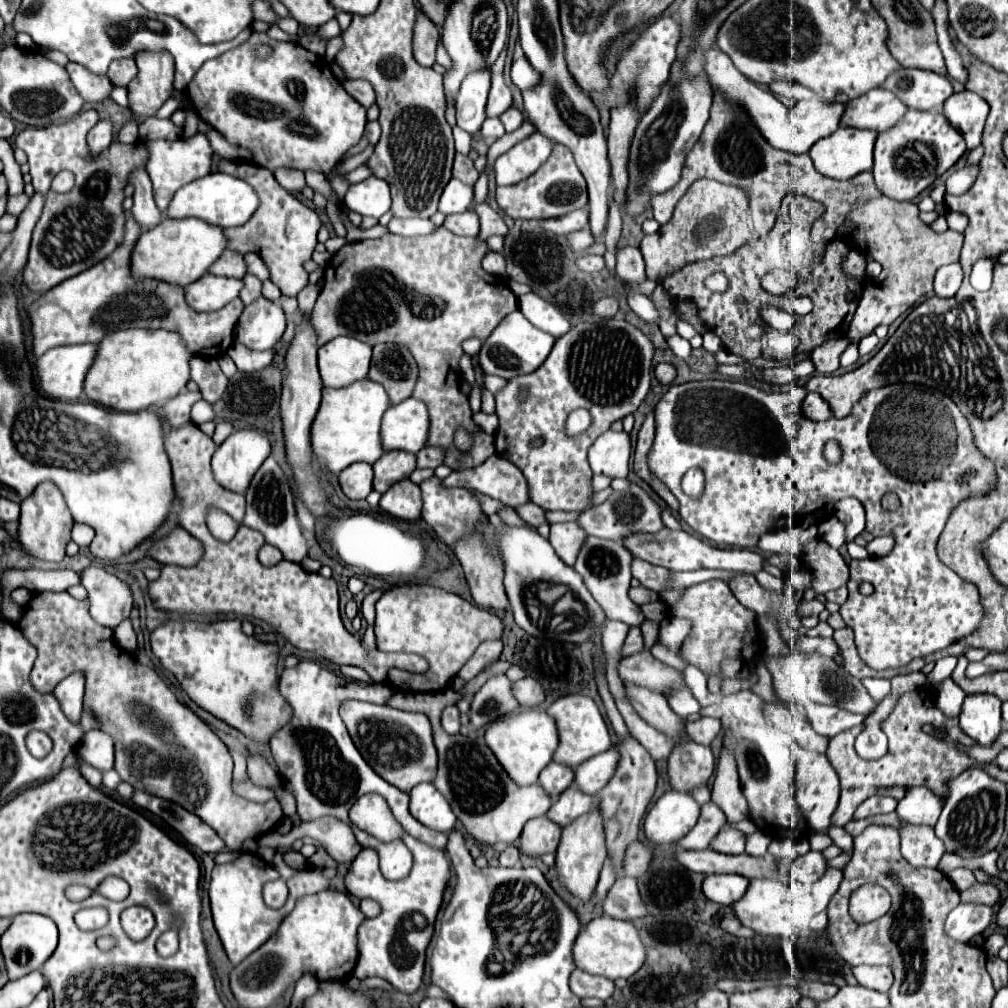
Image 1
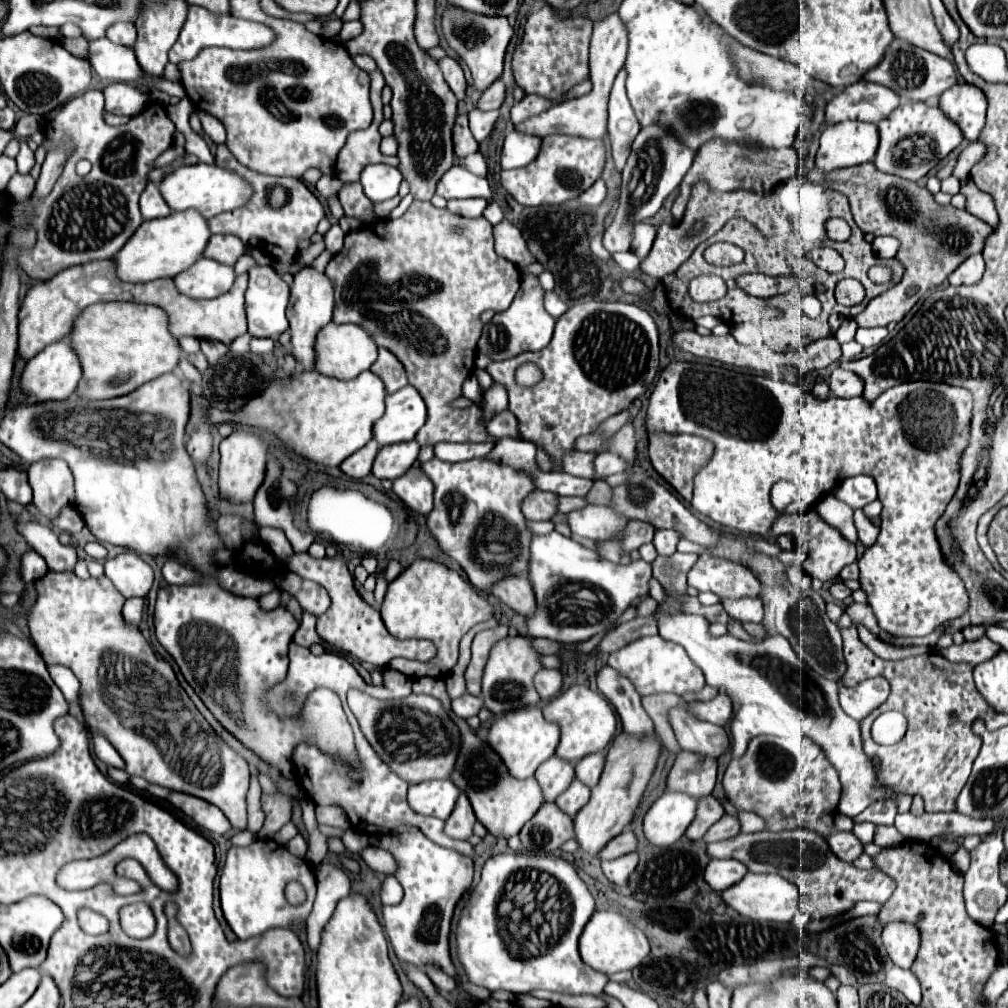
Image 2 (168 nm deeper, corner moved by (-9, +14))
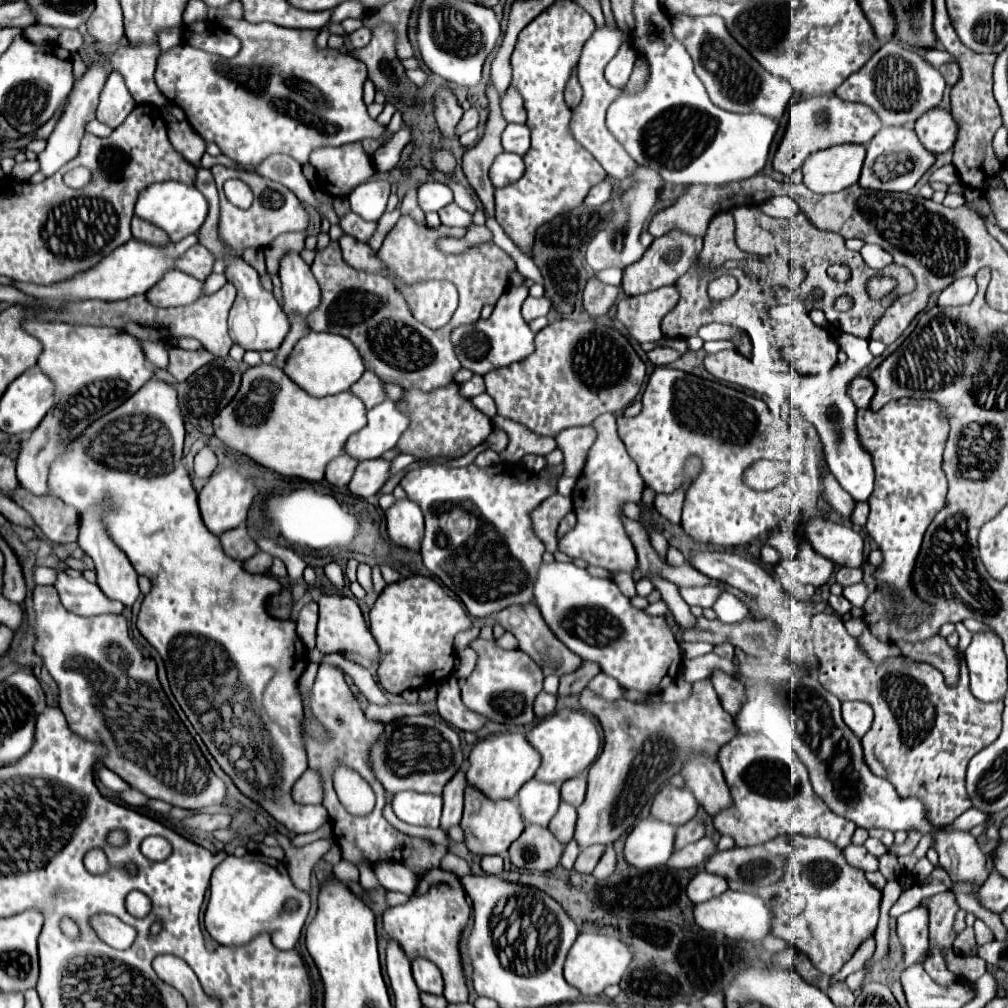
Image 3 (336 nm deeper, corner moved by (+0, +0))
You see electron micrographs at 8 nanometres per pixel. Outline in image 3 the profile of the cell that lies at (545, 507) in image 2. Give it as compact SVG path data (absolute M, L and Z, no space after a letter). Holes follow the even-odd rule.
M561 494L549 496L543 504L539 504L531 512L535 534L543 540L547 552L551 552L551 554L557 550L557 538L555 538L557 526L559 526L561 518L567 512L571 512L571 498L569 496L561 496Z

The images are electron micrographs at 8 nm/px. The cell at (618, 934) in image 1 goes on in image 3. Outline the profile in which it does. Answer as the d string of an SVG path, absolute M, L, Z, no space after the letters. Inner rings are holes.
M581 932L577 936L573 948L569 950L563 976L569 984L573 984L581 992L581 996L599 996L599 994L603 994L603 988L607 988L611 984L619 984L629 962L631 962L631 952L629 952L627 944L623 944L621 940L601 936L601 934Z

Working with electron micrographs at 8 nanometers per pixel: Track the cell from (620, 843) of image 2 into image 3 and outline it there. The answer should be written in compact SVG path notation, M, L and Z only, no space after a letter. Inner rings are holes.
M593 844L593 846L589 846L589 848L583 848L573 868L575 868L577 872L581 872L581 874L591 874L593 868L597 866L597 862L599 862L603 850L605 850L603 844Z

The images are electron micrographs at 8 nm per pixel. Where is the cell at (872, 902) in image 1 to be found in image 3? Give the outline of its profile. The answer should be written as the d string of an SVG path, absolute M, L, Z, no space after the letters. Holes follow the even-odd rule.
M779 836L761 846L731 848L725 852L715 852L705 864L709 874L717 874L727 880L731 890L751 892L761 896L769 910L773 912L771 934L787 940L793 948L807 954L815 968L825 974L837 974L843 964L855 954L859 944L873 936L879 920L879 902L881 892L865 878L865 872L849 866L843 850L829 844L829 840L809 838L809 836Z

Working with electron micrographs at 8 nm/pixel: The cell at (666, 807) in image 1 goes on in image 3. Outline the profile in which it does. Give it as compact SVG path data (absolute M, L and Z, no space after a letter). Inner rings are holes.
M645 818L635 824L625 840L623 856L633 868L649 870L663 866L673 854L675 826Z

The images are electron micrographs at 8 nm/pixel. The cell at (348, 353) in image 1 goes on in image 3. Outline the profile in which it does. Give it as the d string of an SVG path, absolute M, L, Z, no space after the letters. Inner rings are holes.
M309 332L291 350L289 358L283 364L283 372L307 394L311 394L315 398L323 398L323 396L331 396L331 394L349 390L361 378L365 368L363 368L363 360L361 360L359 352L351 340L347 340L339 334L329 334L329 332L325 332L325 334Z

